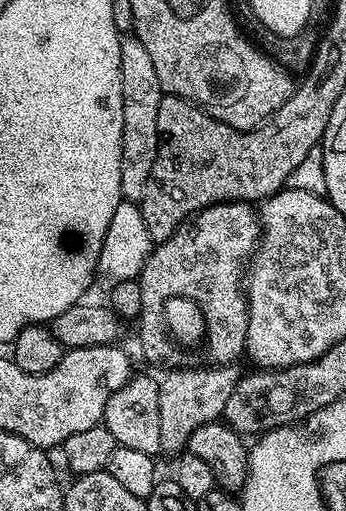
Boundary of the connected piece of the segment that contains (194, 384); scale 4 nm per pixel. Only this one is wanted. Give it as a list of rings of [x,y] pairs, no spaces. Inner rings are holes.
[[[179,366],[165,373],[158,380],[160,394],[160,446],[162,452],[178,454],[189,445],[192,430],[205,424],[213,424],[225,413],[228,398],[240,379],[234,366],[209,366],[210,368],[186,368]]]

